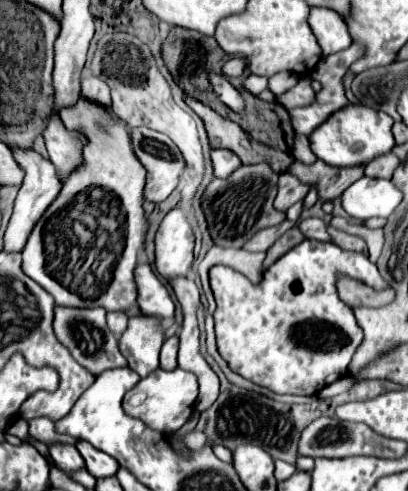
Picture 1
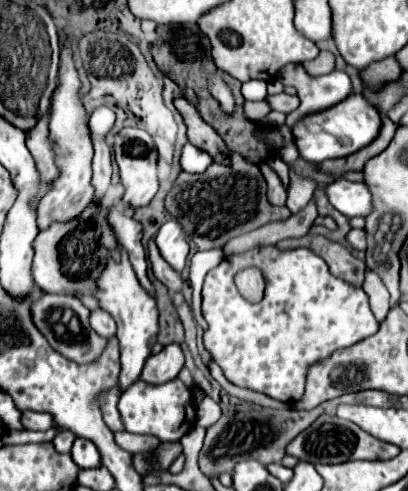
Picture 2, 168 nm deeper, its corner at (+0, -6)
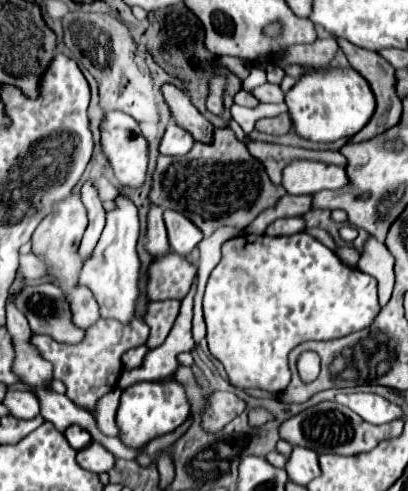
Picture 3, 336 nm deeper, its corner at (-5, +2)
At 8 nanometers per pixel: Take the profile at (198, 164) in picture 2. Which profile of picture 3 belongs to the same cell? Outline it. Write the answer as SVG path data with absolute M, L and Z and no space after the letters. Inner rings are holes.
M169 122L159 142L159 152L169 156L179 156L179 154L187 154L191 146L193 146L193 136L183 128L179 128L175 122Z

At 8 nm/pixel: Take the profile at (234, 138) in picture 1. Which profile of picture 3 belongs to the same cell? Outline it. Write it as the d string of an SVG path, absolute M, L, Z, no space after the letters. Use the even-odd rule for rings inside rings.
M163 84L161 92L177 126L185 128L199 142L213 140L213 124L193 106L191 98L183 90L173 84Z

